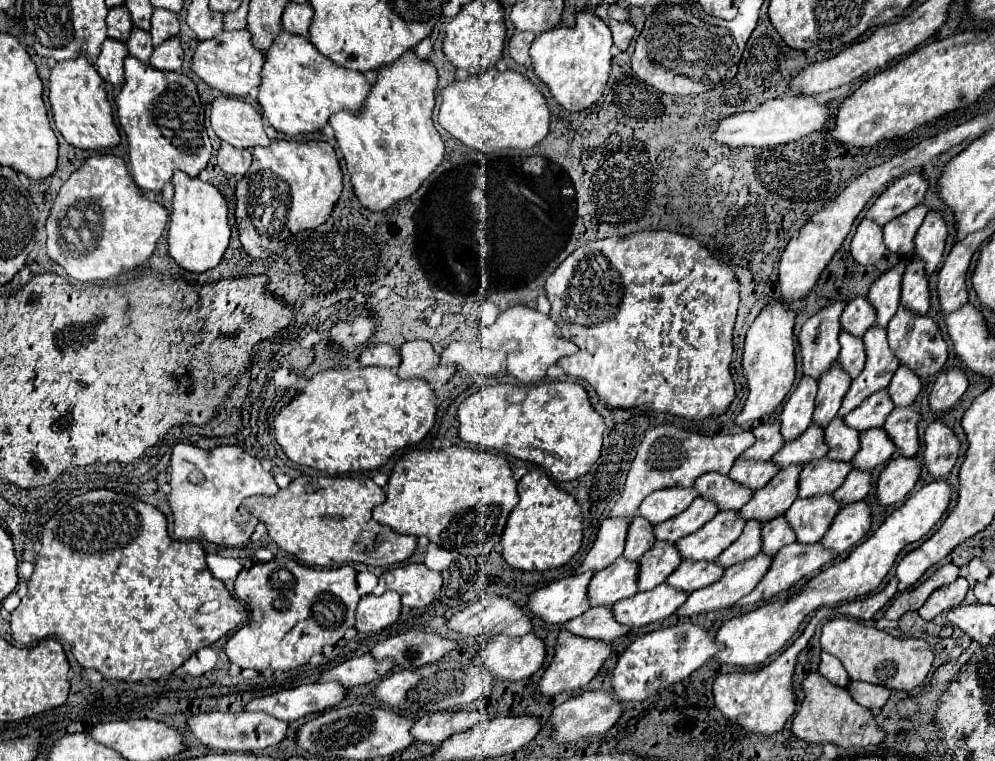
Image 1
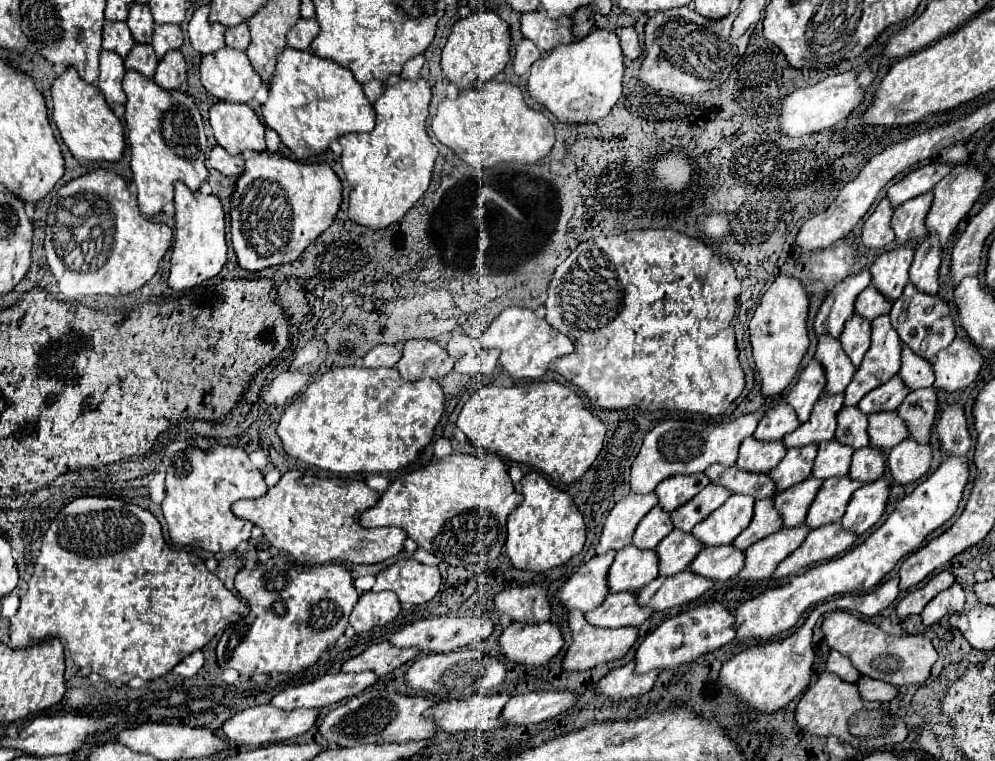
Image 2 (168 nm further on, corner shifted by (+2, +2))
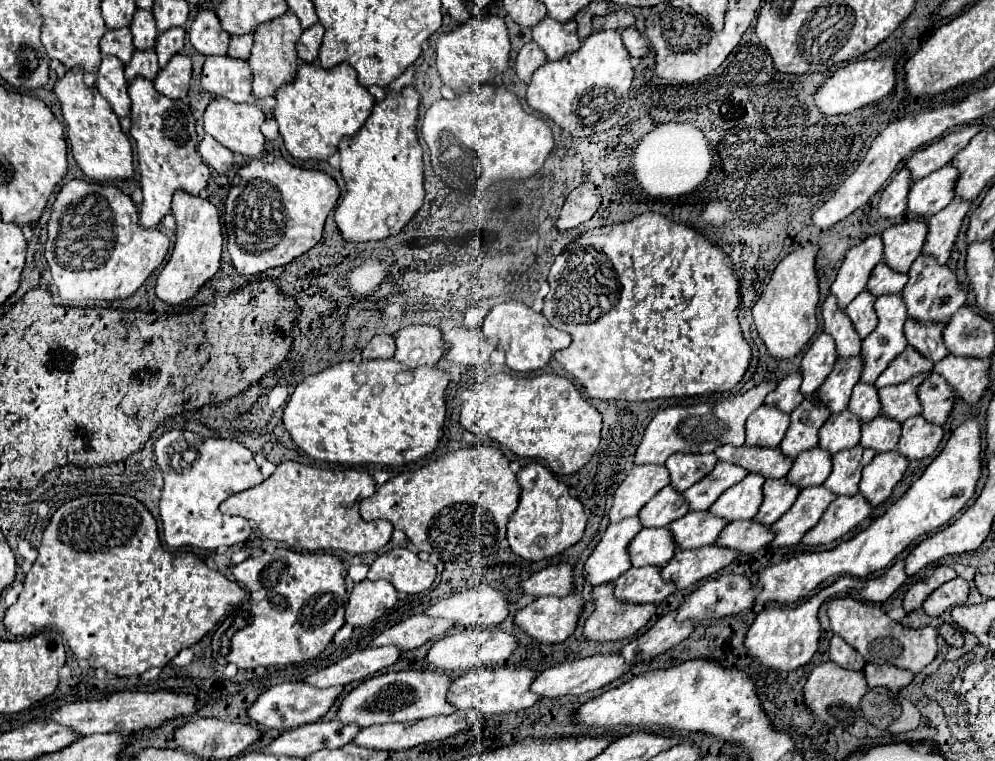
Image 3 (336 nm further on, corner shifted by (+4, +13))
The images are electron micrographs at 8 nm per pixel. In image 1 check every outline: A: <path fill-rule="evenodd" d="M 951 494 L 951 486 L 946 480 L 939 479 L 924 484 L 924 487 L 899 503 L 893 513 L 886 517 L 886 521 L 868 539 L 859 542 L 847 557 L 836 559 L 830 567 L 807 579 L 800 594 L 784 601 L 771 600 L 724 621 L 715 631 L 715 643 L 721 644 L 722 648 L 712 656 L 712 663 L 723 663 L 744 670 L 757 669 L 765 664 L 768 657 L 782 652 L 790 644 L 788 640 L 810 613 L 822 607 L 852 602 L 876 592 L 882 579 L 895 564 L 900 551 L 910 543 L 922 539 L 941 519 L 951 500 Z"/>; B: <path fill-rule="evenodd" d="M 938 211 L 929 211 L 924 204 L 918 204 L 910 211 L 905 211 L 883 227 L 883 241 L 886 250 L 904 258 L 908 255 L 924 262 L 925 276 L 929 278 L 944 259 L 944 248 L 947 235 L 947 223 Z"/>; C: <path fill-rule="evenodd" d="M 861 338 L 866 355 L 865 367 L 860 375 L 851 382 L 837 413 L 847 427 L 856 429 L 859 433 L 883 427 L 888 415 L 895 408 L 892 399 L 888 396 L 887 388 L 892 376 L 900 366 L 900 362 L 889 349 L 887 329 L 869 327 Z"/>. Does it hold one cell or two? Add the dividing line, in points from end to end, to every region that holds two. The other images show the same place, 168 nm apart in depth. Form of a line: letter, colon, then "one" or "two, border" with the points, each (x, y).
A: one
B: two, border (929, 211), (915, 232), (913, 254)
C: two, border (886, 389), (884, 388), (872, 393), (841, 418)

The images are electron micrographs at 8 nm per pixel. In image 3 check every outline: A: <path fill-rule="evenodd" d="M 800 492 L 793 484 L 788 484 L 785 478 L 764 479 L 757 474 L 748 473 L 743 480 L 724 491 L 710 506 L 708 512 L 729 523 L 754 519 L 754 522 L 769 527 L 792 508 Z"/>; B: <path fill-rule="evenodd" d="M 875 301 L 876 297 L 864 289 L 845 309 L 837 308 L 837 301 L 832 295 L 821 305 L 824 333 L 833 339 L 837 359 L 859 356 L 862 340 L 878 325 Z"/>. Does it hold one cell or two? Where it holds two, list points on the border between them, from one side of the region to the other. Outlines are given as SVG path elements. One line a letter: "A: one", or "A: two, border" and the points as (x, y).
A: two, border (765, 479), (761, 488), (761, 503), (753, 516), (754, 518)
B: two, border (844, 309), (843, 311), (851, 322), (853, 330), (861, 340)

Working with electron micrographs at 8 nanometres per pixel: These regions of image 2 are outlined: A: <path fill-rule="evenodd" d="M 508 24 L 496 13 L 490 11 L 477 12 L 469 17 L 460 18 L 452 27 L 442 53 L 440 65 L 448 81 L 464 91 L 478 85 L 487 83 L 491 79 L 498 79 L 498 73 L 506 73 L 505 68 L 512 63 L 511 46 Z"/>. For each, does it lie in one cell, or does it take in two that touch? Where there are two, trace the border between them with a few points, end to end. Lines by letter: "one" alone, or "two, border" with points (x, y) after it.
A: one

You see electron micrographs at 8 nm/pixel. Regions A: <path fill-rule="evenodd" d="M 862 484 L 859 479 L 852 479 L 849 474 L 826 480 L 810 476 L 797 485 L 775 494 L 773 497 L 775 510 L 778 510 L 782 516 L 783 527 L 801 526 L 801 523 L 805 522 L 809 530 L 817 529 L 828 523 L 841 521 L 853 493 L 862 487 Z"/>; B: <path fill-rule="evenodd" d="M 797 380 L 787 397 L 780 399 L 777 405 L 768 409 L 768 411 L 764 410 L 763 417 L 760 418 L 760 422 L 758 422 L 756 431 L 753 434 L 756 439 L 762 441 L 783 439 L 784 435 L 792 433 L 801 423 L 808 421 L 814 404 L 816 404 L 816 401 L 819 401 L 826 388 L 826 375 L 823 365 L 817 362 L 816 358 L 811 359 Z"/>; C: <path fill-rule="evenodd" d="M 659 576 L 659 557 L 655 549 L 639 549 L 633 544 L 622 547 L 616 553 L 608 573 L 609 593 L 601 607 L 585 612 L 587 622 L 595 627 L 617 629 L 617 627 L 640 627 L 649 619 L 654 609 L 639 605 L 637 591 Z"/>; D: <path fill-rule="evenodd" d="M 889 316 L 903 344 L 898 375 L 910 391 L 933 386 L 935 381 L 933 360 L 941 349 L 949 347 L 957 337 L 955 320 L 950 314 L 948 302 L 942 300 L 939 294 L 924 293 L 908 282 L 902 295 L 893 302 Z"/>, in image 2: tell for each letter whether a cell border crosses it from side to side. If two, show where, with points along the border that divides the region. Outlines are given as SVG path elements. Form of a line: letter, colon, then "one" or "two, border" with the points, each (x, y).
A: two, border (823, 480), (806, 512), (805, 521)
B: two, border (784, 399), (793, 409), (800, 423)
C: two, border (609, 592), (623, 590), (636, 592)
D: two, border (903, 346), (906, 345), (932, 362)

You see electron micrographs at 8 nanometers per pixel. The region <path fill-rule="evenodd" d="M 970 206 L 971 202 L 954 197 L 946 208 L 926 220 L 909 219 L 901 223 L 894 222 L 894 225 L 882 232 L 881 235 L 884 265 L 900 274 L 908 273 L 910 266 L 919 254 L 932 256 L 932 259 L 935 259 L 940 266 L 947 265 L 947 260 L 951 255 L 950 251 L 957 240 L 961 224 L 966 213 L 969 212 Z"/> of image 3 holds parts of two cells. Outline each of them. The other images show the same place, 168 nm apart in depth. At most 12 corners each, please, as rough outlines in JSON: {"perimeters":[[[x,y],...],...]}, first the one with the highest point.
{"perimeters":[[[954,197],[926,219],[921,254],[947,265],[971,202]],[[923,219],[894,222],[881,235],[884,265],[908,273],[921,254]]]}

